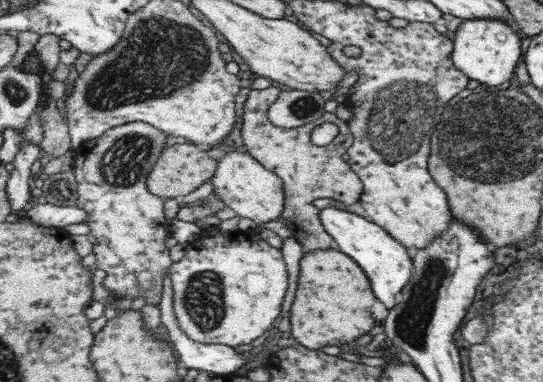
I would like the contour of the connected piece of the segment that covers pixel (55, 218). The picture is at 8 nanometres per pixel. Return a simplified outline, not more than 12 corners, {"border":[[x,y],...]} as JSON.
{"border":[[48,201],[26,215],[43,227],[67,228],[87,221],[87,212]]}

